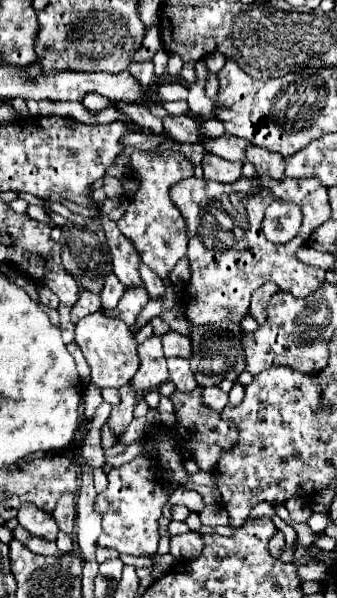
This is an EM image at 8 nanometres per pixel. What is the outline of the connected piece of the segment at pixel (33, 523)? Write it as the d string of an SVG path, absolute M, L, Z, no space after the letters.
M23 504L23 506L19 508L17 520L19 520L19 524L21 524L25 530L29 530L31 534L55 542L59 528L57 528L55 518L53 518L49 512L39 510L35 504Z

